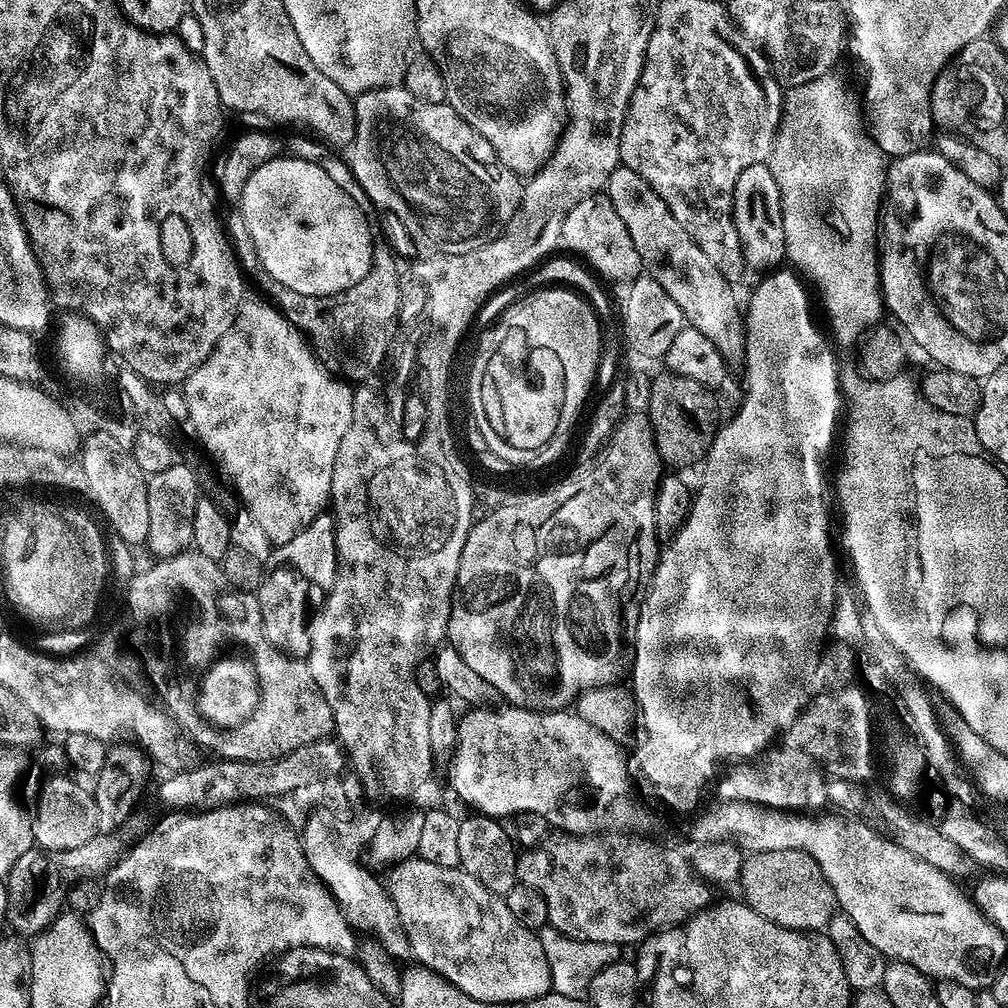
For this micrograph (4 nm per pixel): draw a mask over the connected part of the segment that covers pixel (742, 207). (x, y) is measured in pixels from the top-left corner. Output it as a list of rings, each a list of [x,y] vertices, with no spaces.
[[[767,163],[746,166],[742,174],[738,174],[738,182],[734,182],[734,224],[742,242],[744,263],[749,269],[773,269],[786,256],[782,216],[782,194],[774,174],[769,170]]]

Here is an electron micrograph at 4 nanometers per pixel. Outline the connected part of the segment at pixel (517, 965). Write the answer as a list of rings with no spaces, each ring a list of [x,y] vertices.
[[[419,858],[401,859],[393,863],[386,876],[388,897],[398,912],[400,925],[408,939],[408,952],[421,968],[428,968],[441,979],[454,985],[462,994],[494,1006],[511,1006],[519,1000],[545,996],[552,991],[551,974],[543,954],[542,942],[533,929],[522,926],[502,896],[486,890],[474,874],[463,868],[434,866]]]

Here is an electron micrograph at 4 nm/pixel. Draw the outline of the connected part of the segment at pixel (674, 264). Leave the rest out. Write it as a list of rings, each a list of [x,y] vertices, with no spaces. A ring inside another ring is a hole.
[[[618,166],[610,174],[606,194],[618,210],[618,218],[622,218],[626,230],[630,230],[630,238],[634,242],[634,250],[638,250],[647,275],[653,276],[678,302],[678,310],[682,310],[684,323],[694,330],[702,330],[706,338],[710,338],[718,350],[725,354],[743,353],[744,322],[742,319],[742,304],[736,301],[737,289],[718,274],[714,262],[702,254],[702,246],[686,234],[682,222],[670,214],[670,206],[662,202],[662,198],[638,174],[629,168]]]

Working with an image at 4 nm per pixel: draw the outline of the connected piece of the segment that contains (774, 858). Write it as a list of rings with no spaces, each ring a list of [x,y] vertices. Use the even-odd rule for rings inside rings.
[[[770,850],[769,852],[753,852],[747,857],[744,868],[740,872],[738,888],[744,891],[743,903],[749,904],[762,918],[774,922],[783,928],[799,932],[818,932],[827,929],[830,918],[837,915],[836,895],[822,872],[822,866],[810,858],[802,850]]]

